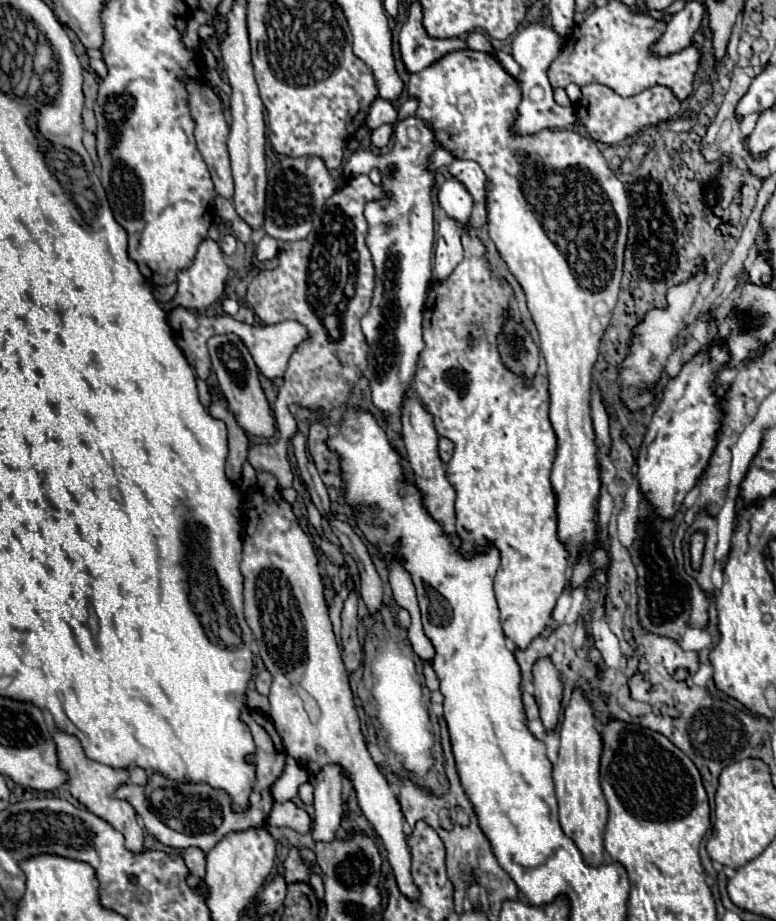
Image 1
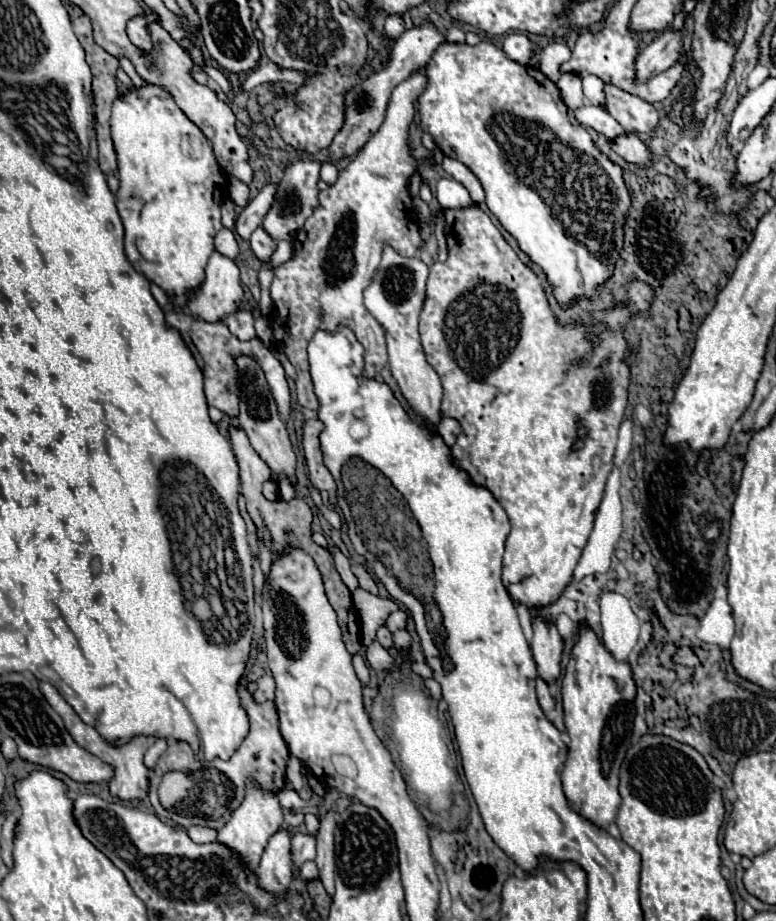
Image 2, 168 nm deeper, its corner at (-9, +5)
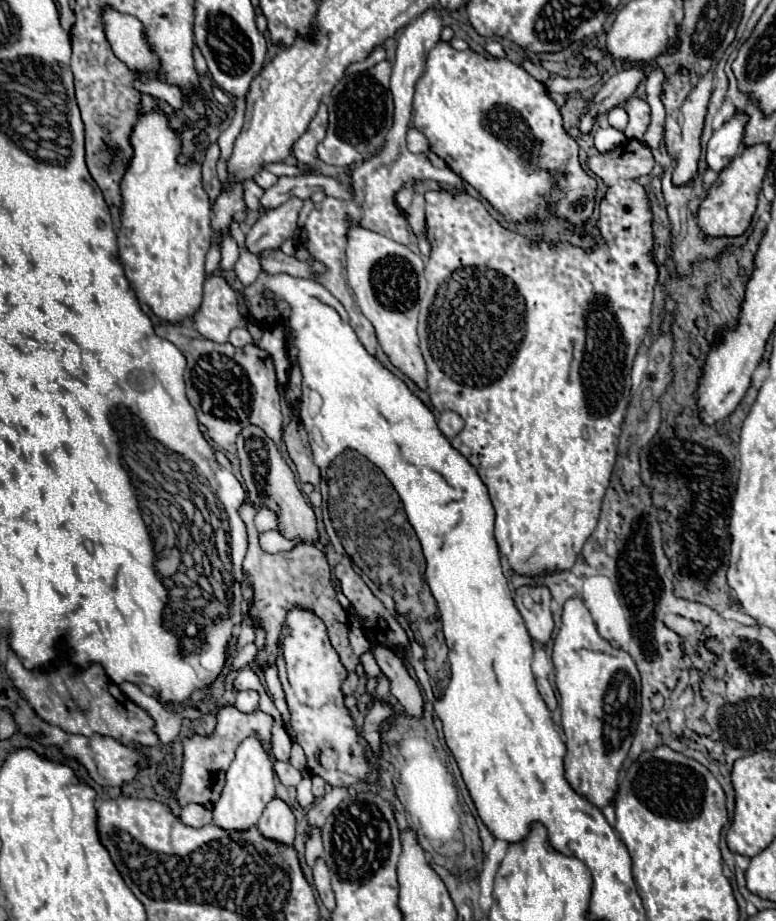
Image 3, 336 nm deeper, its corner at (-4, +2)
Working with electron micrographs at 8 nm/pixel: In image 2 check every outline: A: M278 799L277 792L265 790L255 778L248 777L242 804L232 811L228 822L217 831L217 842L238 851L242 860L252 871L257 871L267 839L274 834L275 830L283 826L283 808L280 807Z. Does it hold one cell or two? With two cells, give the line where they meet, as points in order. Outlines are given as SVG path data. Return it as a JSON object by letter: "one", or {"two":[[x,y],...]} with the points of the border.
{"A":"one"}

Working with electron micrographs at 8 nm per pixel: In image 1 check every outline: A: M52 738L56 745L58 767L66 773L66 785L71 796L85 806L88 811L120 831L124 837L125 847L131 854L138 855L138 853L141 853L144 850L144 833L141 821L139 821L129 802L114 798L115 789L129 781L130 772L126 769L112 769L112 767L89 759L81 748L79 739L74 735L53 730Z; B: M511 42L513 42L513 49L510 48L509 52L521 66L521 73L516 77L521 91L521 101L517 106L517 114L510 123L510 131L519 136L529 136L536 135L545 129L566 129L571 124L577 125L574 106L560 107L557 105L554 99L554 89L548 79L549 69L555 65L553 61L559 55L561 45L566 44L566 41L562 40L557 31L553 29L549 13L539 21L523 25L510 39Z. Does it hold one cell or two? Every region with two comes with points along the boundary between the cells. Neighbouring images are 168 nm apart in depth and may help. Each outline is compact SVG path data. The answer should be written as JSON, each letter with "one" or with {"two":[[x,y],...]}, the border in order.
{"A":"one","B":"one"}

